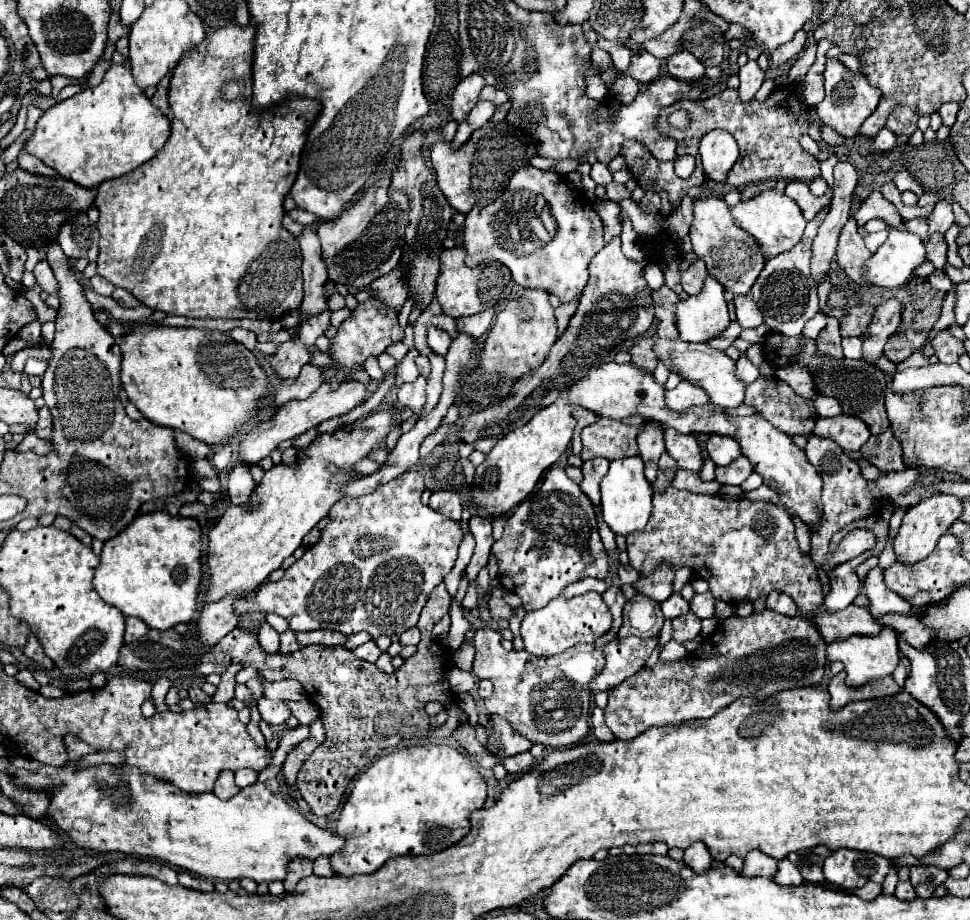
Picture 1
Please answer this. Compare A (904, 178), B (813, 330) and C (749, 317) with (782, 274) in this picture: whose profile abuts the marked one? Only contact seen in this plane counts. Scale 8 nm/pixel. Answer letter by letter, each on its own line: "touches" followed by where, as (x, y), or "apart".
A: apart
B: touches (807, 322)
C: touches (758, 307)

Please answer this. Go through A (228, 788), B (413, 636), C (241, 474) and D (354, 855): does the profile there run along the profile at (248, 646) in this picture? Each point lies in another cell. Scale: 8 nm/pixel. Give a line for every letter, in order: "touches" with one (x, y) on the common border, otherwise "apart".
A: apart
B: touches (420, 635)
C: apart
D: touches (361, 771)

